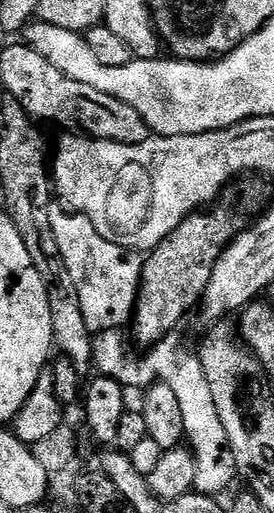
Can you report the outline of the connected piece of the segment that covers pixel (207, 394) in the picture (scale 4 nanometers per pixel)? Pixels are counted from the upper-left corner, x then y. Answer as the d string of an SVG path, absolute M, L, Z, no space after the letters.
M108 330L107 332L103 332L102 334L96 335L93 339L93 366L95 367L96 373L100 375L100 377L103 378L109 378L114 379L117 383L119 383L121 386L124 386L127 390L139 389L140 390L146 390L149 389L151 386L153 386L157 382L163 382L165 384L169 384L171 388L174 389L175 396L178 397L179 401L179 408L182 409L182 417L183 417L183 426L184 426L184 432L186 436L186 441L188 444L188 447L193 451L193 455L196 458L196 466L195 466L195 484L194 484L194 491L199 494L205 494L209 497L219 496L220 493L225 491L233 482L236 483L236 480L238 479L238 473L237 473L237 465L235 464L235 454L231 450L231 446L227 444L227 432L224 431L223 424L220 423L220 417L219 412L216 411L216 405L215 400L212 397L212 391L211 387L208 385L207 376L205 376L203 372L203 365L200 364L200 360L198 358L198 355L194 353L194 351L191 349L191 351L188 350L187 347L184 346L183 343L180 342L179 339L177 339L177 336L170 336L168 338L165 338L161 343L159 343L157 346L152 347L148 351L149 354L146 356L145 359L142 360L142 362L136 362L135 359L129 358L129 346L130 343L127 341L125 343L124 333L122 333L121 330Z

